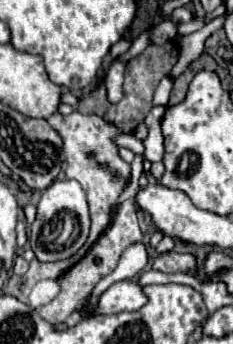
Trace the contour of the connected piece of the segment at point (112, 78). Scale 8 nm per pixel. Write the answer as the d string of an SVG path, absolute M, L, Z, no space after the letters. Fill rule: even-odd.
M112 59L108 75L106 75L106 87L108 87L108 99L112 103L118 103L122 99L122 79L124 79L126 63L120 59Z

